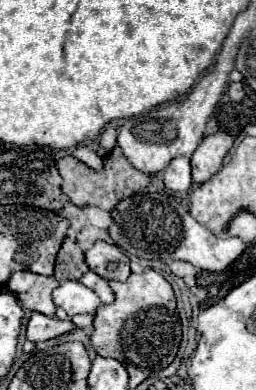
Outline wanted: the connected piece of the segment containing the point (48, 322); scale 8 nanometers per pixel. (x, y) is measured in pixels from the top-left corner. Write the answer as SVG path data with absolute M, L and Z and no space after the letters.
M32 313L30 321L28 321L28 329L26 329L26 339L38 343L38 341L46 341L46 339L66 335L74 329L76 329L76 325L70 319L60 321L56 317L48 317L48 315L42 315L42 313Z

